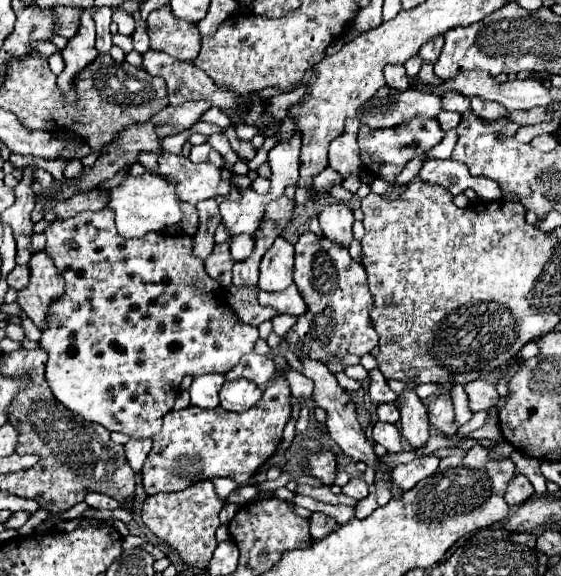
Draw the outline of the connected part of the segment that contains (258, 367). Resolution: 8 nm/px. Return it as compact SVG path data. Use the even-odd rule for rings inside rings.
M255 351L247 353L247 357L243 357L243 361L239 361L239 365L235 369L231 369L231 373L225 375L227 381L231 379L249 379L255 385L267 385L269 379L273 379L275 375L275 367L273 367L273 359L257 355Z

